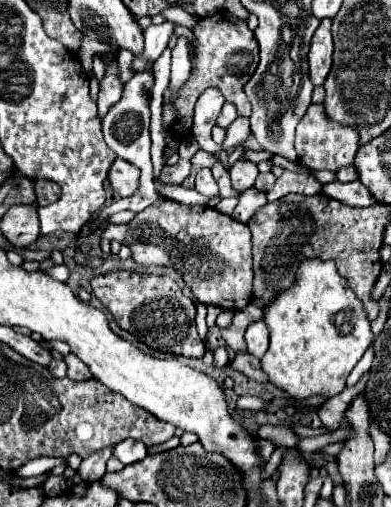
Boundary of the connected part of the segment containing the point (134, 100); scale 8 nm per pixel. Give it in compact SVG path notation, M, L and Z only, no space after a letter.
M138 73L134 79L130 79L126 83L122 99L108 111L108 115L102 121L102 133L104 133L106 145L116 153L116 157L140 167L142 177L140 177L140 189L132 197L116 201L110 206L104 207L99 215L91 221L92 232L98 229L98 224L102 219L107 219L123 210L140 213L148 205L152 205L156 199L160 199L160 195L156 193L156 189L152 185L154 175L152 175L152 163L150 163L150 131L148 131L148 127L150 127L150 107L148 107L150 97L144 91L144 87L152 89L152 85L154 85L154 77L150 73Z

